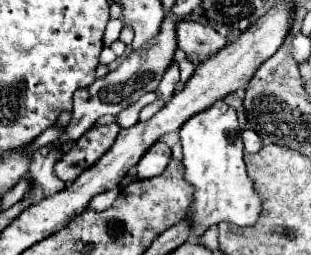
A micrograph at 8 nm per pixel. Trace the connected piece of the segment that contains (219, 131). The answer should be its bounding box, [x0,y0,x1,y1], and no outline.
[179,101,261,237]

